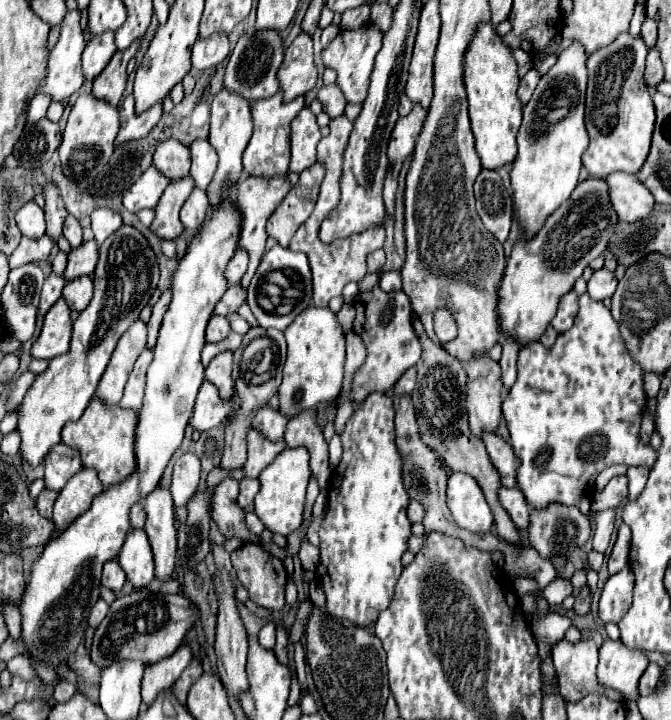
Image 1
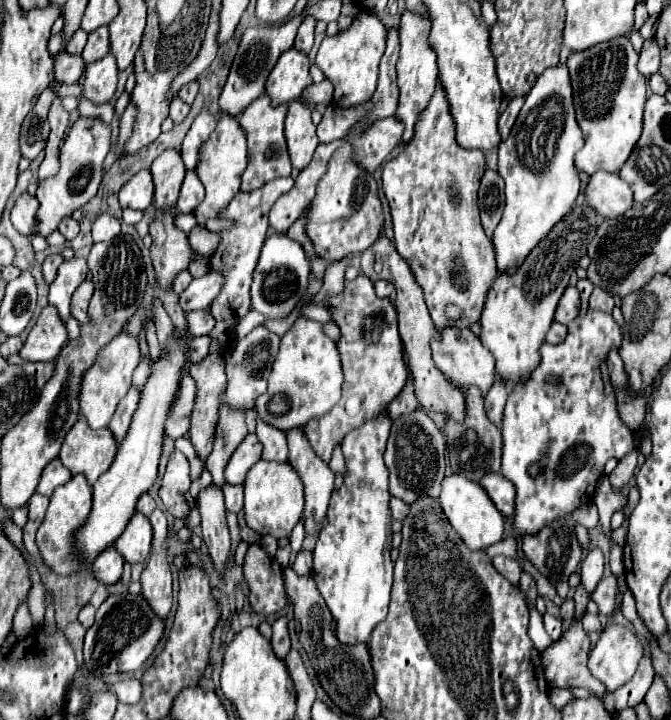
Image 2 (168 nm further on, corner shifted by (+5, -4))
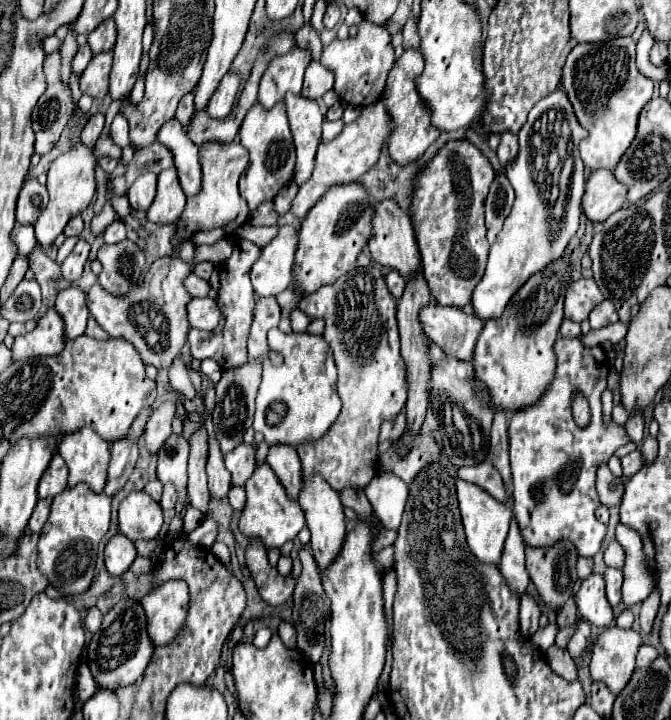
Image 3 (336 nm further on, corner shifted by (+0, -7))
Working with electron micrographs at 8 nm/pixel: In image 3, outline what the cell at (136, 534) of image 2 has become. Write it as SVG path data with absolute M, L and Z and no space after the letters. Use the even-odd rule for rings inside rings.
M132 491L118 509L120 533L132 541L154 539L162 527L162 507L144 491Z

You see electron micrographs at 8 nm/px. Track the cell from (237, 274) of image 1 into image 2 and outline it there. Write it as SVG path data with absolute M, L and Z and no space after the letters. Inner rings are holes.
M209 270L205 276L195 278L179 296L181 308L185 312L207 308L215 300L215 296L219 296L221 290L223 290L223 272Z

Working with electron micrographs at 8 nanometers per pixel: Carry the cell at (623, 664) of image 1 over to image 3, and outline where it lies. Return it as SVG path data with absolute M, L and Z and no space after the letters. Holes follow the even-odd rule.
M616 625L606 627L592 647L590 677L602 681L610 691L620 693L634 673L640 645L640 633L634 629L620 629Z

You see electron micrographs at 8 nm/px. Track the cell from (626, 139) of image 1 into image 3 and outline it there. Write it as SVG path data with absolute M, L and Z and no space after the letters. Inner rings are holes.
M618 37L612 41L604 41L602 45L600 43L578 43L570 51L570 55L564 63L560 85L566 91L572 107L574 107L578 123L584 129L588 129L588 137L580 141L580 157L584 161L584 165L590 171L614 169L636 135L640 109L650 101L652 87L654 87L654 83L650 79L642 77L636 69L636 43L630 37Z

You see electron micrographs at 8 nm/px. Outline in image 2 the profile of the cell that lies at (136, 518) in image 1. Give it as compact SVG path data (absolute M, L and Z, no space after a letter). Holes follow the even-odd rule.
M143 494L143 496L139 498L139 502L137 502L137 512L141 512L143 516L151 516L153 510L155 510L153 498L151 498L149 494Z

